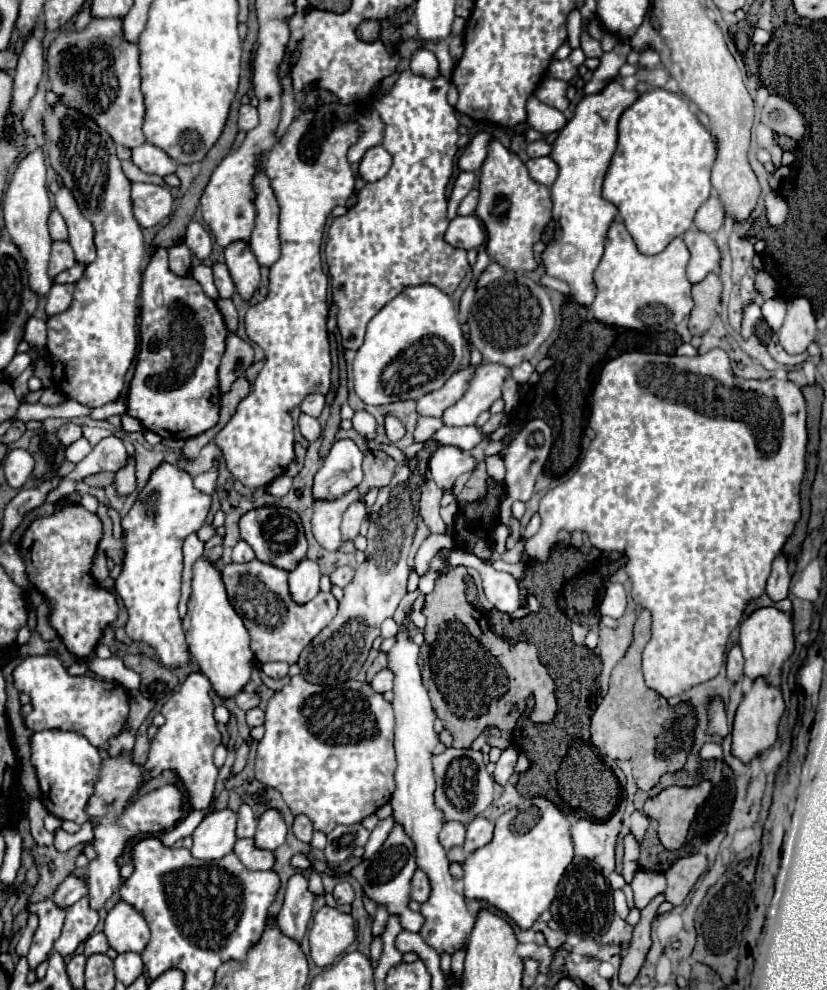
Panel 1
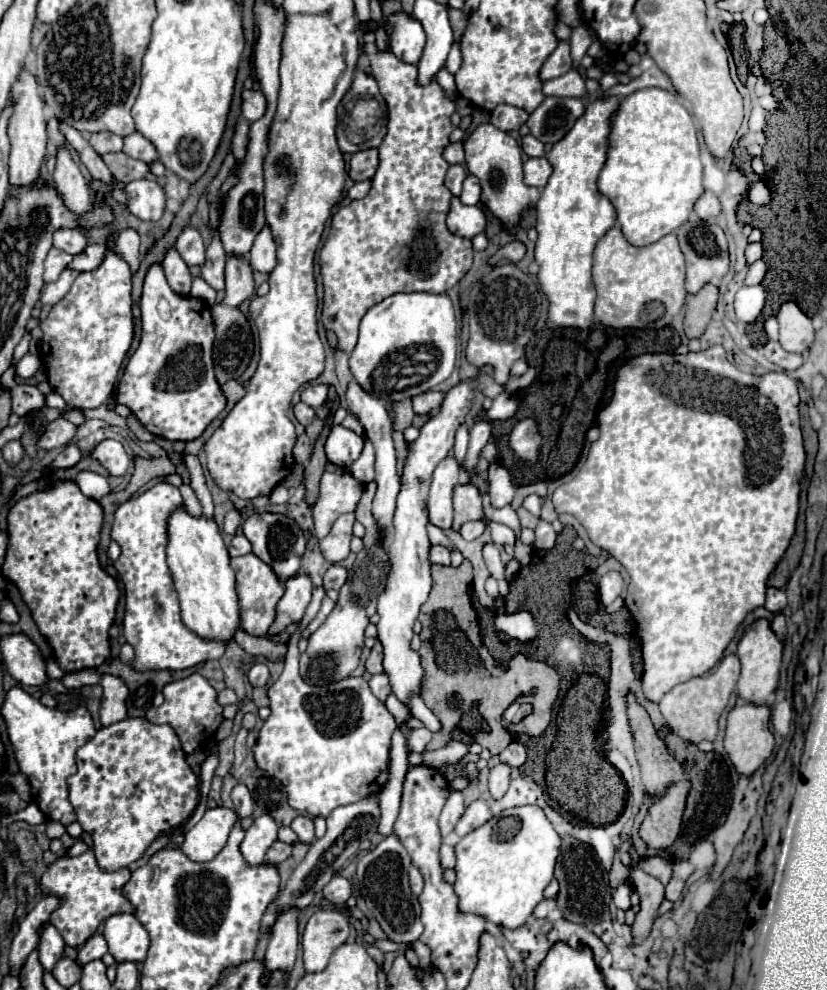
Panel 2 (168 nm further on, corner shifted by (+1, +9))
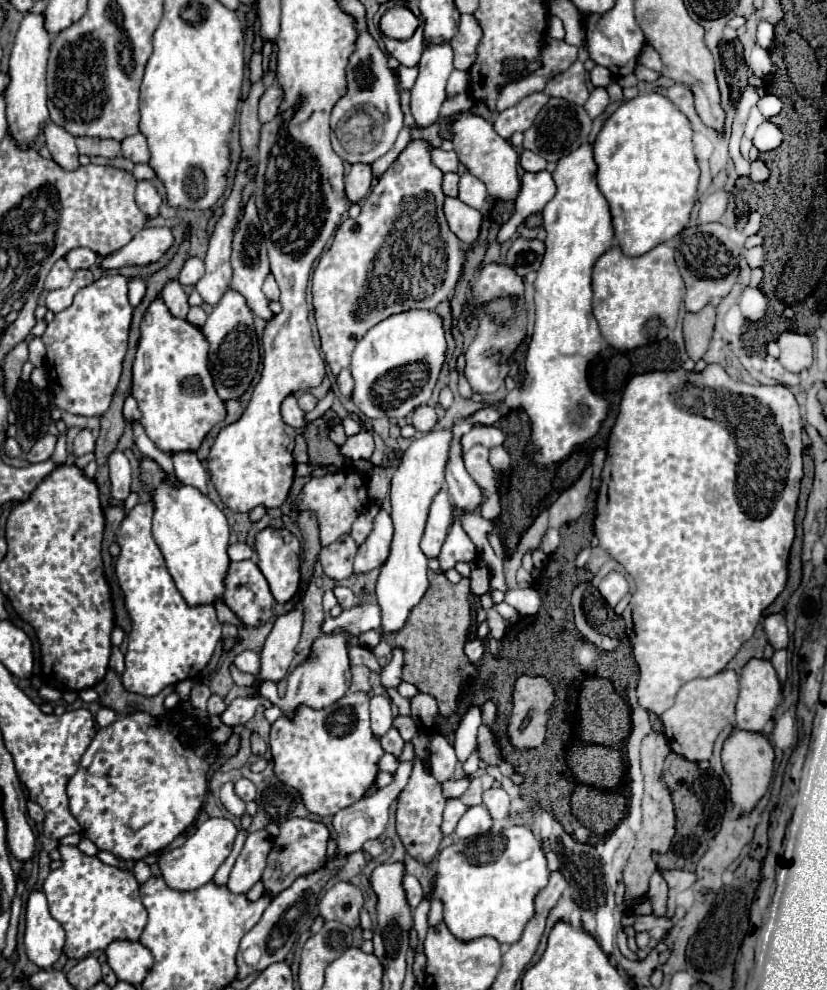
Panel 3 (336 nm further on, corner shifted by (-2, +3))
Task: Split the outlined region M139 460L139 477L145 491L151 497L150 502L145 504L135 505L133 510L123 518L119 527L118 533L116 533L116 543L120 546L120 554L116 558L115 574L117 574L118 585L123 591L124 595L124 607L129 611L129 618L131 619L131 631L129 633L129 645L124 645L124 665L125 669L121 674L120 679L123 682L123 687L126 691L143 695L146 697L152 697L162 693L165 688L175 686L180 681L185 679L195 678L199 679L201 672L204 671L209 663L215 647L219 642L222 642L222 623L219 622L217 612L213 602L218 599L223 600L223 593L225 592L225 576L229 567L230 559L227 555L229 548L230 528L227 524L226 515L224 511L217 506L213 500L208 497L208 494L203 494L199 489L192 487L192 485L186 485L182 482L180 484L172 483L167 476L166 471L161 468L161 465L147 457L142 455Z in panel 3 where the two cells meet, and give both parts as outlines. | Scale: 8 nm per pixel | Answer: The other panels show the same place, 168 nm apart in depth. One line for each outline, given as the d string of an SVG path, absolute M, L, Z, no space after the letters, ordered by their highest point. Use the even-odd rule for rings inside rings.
M142 455L138 460L141 483L153 504L153 538L181 596L191 605L223 600L225 576L230 562L227 555L230 528L224 511L208 494L201 493L192 485L172 483L155 459Z
M153 504L135 505L116 533L120 554L115 574L129 611L129 645L124 645L125 669L120 679L126 691L152 697L185 679L199 679L215 647L222 642L222 623L214 604L187 603L166 567L165 558L152 534Z

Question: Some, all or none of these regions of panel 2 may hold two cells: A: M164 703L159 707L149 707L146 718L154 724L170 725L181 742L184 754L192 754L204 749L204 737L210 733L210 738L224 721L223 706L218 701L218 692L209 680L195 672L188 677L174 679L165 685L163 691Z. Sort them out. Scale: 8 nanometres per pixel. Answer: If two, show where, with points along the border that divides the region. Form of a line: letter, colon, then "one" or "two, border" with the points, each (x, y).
A: one

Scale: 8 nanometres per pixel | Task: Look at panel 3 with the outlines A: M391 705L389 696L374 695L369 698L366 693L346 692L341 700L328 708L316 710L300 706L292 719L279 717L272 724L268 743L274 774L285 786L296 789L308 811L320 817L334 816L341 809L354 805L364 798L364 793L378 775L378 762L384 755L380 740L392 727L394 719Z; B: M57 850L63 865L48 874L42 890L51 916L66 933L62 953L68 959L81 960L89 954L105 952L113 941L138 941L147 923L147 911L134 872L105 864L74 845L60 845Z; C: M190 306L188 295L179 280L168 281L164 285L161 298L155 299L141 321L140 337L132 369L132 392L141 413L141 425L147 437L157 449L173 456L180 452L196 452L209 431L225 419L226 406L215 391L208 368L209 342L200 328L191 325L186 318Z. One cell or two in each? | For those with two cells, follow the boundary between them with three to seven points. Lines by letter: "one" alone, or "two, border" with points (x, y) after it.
A: two, border (370, 698), (370, 731), (379, 740)
B: one
C: two, border (161, 297), (166, 308), (174, 316), (185, 319)

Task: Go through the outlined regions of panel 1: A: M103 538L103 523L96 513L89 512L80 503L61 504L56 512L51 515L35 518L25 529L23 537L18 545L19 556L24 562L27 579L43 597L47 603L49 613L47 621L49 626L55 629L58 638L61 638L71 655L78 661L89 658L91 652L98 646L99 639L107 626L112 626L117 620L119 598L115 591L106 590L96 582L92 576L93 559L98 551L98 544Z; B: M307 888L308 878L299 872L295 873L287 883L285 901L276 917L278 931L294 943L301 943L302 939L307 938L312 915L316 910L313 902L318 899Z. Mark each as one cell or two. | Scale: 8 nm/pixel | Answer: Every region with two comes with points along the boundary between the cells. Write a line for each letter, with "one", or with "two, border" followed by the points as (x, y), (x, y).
A: one
B: one

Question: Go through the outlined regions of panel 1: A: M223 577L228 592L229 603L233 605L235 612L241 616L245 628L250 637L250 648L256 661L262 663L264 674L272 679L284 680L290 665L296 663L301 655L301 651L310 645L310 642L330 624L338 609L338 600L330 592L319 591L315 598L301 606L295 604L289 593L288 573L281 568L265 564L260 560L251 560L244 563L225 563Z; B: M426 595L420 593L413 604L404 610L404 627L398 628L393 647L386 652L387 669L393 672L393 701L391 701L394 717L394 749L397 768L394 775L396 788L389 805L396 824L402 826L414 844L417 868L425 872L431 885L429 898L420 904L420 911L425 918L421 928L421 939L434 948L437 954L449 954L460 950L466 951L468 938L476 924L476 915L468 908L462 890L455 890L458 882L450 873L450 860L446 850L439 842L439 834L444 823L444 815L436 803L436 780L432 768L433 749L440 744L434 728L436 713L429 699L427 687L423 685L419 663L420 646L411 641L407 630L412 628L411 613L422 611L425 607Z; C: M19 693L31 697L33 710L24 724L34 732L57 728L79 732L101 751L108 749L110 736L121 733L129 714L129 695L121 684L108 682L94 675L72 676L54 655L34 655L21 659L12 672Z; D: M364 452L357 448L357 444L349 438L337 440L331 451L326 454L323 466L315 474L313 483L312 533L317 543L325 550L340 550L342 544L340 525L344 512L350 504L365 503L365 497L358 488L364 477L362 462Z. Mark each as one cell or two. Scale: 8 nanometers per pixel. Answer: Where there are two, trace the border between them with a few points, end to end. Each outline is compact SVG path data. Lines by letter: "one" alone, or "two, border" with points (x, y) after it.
A: two, border (290, 664), (286, 661), (271, 661), (262, 665)
B: one
C: one
D: two, border (357, 487), (353, 487), (334, 499), (314, 499)

